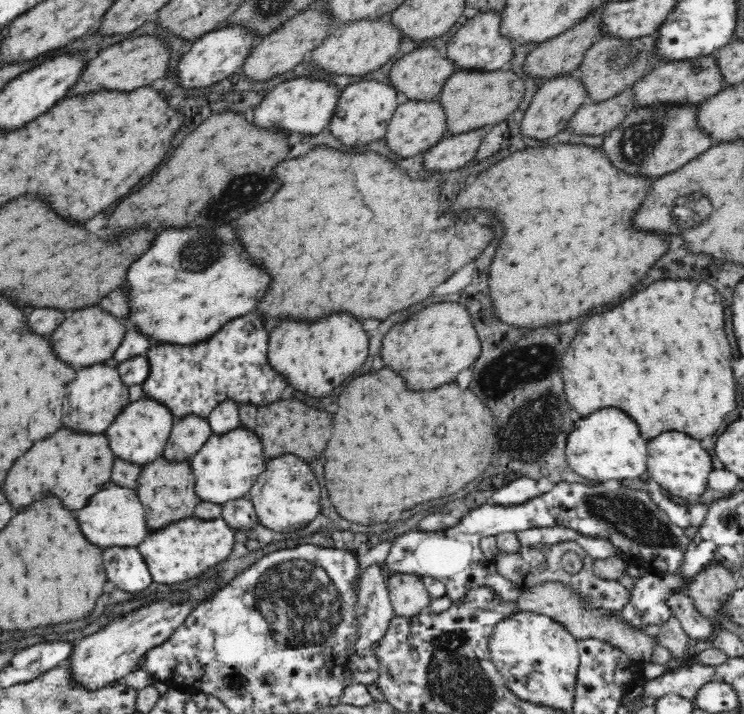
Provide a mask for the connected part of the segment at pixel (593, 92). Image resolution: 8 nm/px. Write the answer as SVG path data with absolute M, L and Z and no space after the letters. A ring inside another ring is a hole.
M603 35L585 52L581 65L573 74L581 78L583 86L587 88L589 100L604 101L628 89L648 72L652 52L648 37L626 40L617 36Z

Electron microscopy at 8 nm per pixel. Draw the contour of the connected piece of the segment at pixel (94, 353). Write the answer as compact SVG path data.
M98 304L72 312L74 314L66 318L66 322L62 322L62 326L58 326L50 336L58 358L68 362L76 370L112 358L126 335L126 324L122 324L116 316L105 312Z

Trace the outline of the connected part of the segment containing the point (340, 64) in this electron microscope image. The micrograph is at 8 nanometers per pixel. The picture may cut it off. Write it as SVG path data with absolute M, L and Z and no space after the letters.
M387 16L378 19L350 20L340 23L312 50L312 62L330 74L363 76L386 64L400 48L404 36Z

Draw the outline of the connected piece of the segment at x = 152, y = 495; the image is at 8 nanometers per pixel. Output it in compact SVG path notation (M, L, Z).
M163 455L142 465L138 474L137 495L145 507L146 524L151 530L157 530L170 524L194 516L196 504L201 498L194 492L194 476L188 462L168 462Z

